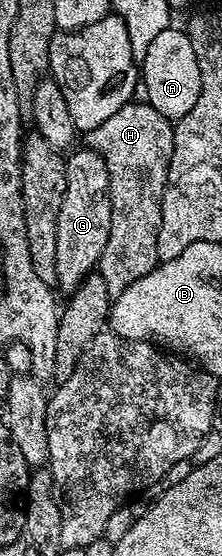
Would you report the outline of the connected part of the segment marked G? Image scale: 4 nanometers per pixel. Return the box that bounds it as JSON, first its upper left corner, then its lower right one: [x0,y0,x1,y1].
[54,150,111,293]

